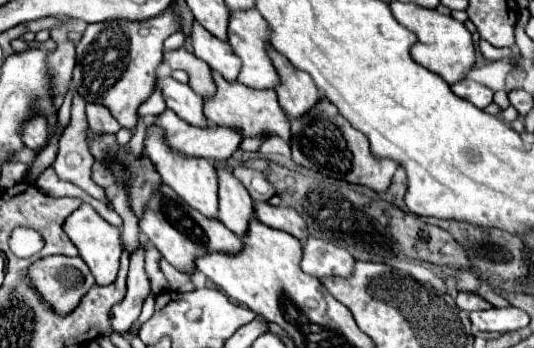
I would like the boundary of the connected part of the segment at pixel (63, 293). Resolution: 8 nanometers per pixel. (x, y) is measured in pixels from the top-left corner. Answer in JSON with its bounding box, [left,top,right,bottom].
[29,257,95,313]

